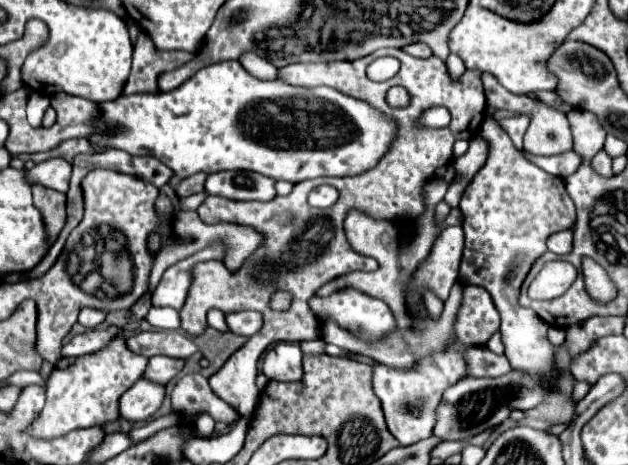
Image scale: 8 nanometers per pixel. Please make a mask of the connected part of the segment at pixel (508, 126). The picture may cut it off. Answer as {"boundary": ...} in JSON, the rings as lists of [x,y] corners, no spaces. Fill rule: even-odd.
{"boundary":[[[519,114],[519,116],[513,116],[513,118],[501,118],[501,120],[497,120],[497,124],[509,134],[509,138],[513,140],[513,146],[517,148],[517,150],[521,150],[523,148],[523,134],[525,134],[525,130],[527,130],[527,126],[529,126],[529,114]]]}

